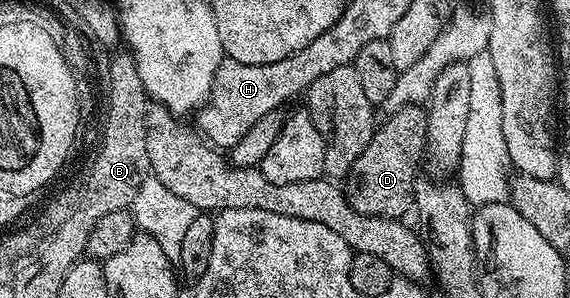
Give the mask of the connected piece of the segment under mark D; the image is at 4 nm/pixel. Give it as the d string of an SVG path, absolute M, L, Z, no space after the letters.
M407 105L401 109L395 109L393 113L387 114L383 118L382 124L372 132L370 143L366 143L366 151L362 151L362 155L354 163L351 173L346 178L346 192L348 194L348 202L354 207L354 211L358 211L362 215L370 215L371 217L395 217L397 219L403 218L404 212L413 208L416 199L416 182L418 174L416 172L420 169L420 161L422 165L422 158L426 153L426 146L428 144L428 114L424 105Z

